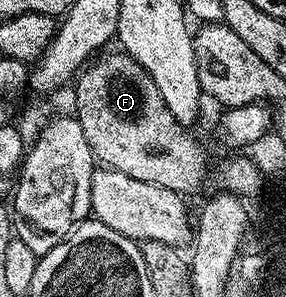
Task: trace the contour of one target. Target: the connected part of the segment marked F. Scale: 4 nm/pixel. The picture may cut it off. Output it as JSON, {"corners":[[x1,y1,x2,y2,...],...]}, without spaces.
{"corners":[[122,52,106,54,82,67,73,82,74,113,91,153,104,167,125,172,133,180,145,180,145,184,157,184,176,192,193,189,195,165,199,162,194,140,167,111,157,84,153,84,141,64]]}

